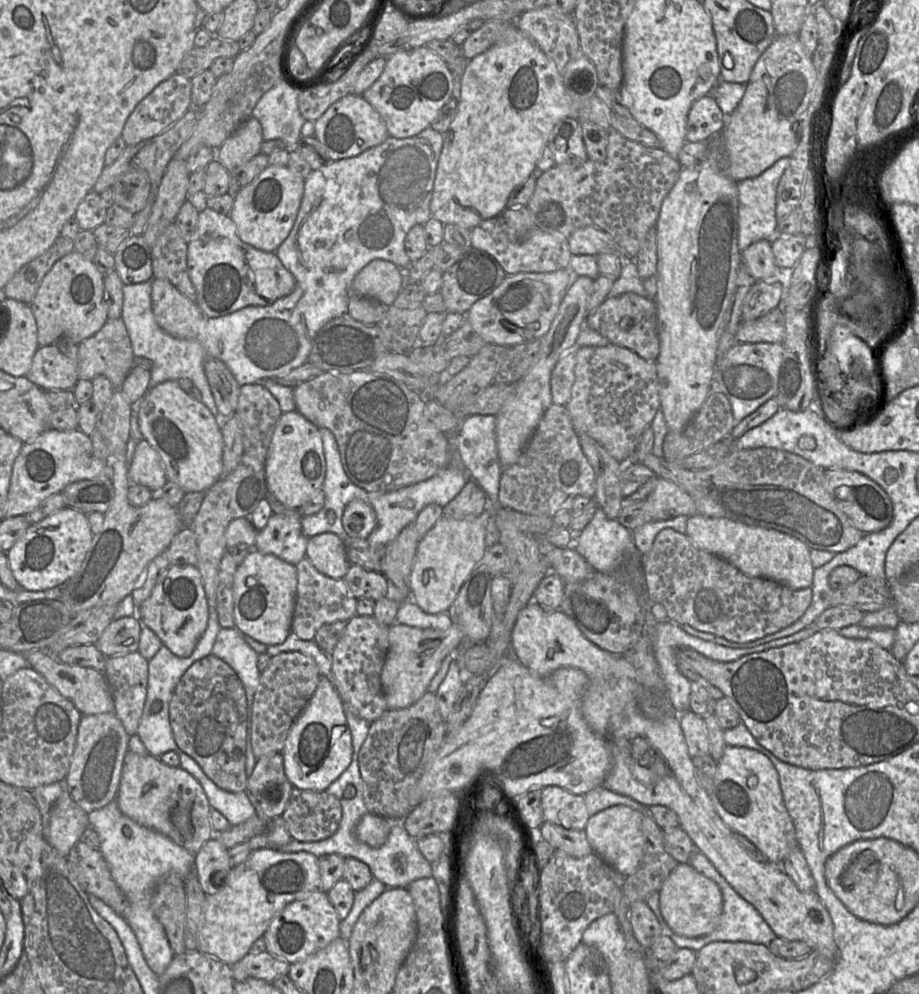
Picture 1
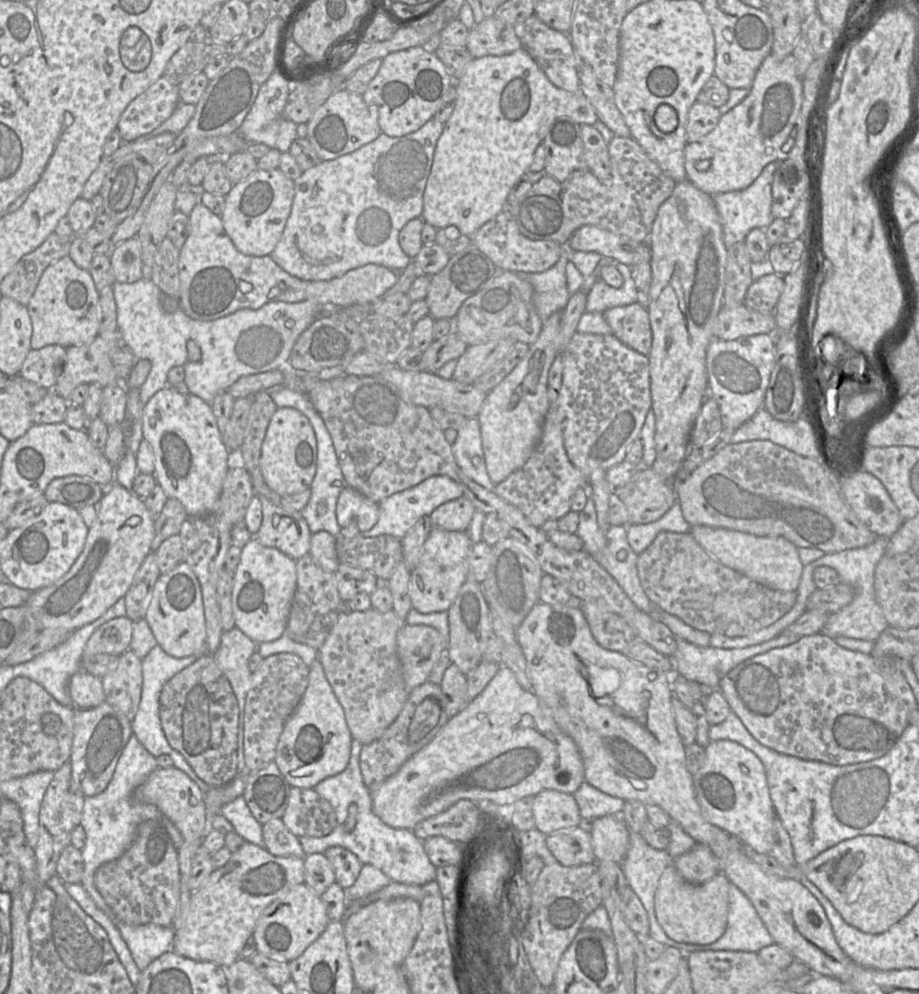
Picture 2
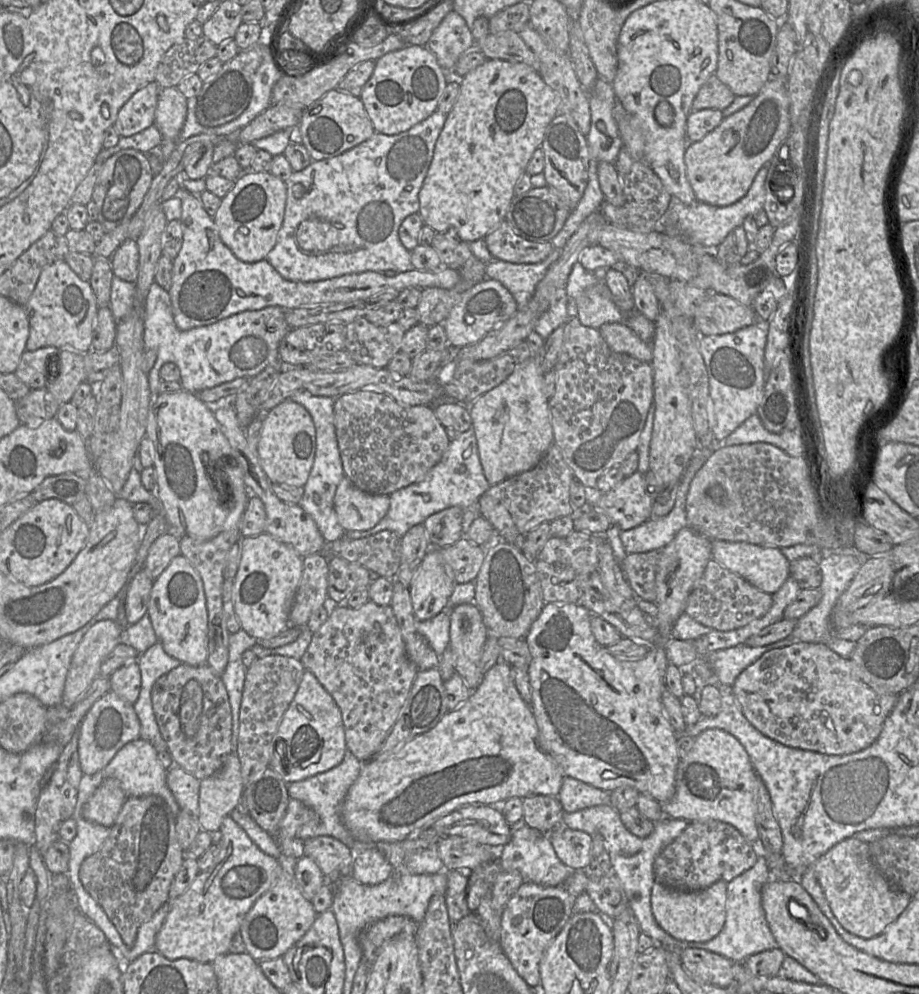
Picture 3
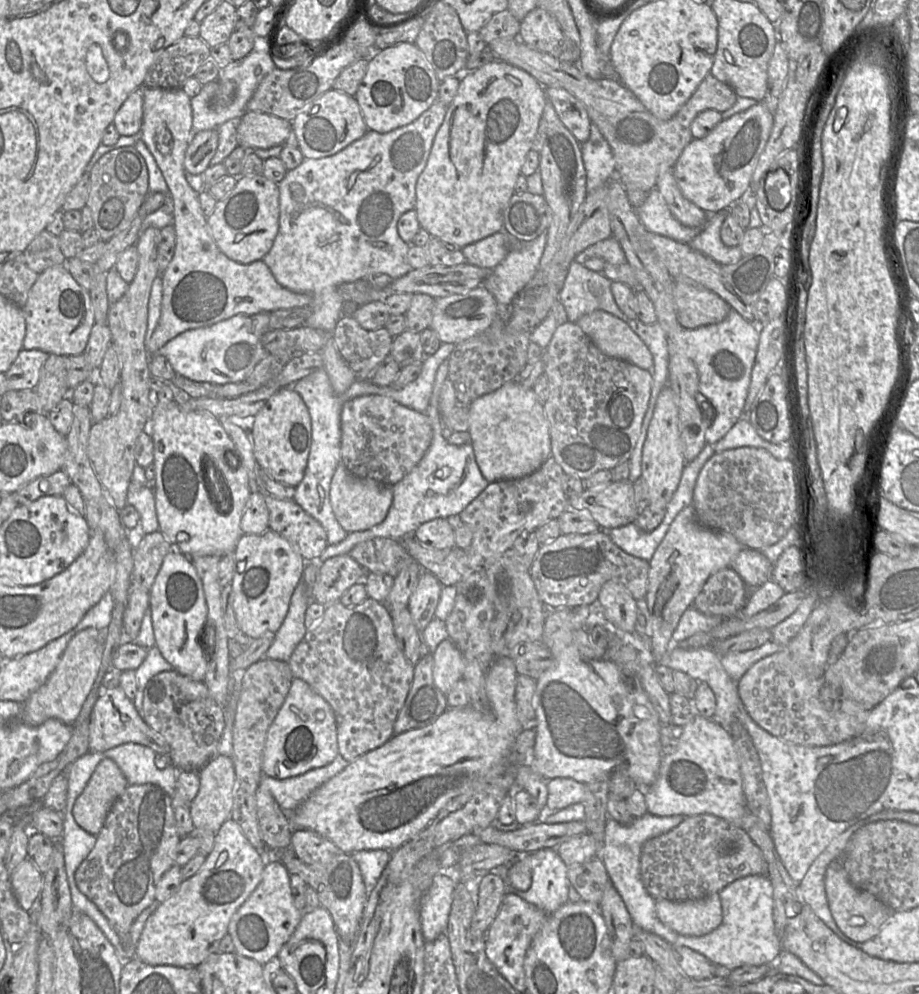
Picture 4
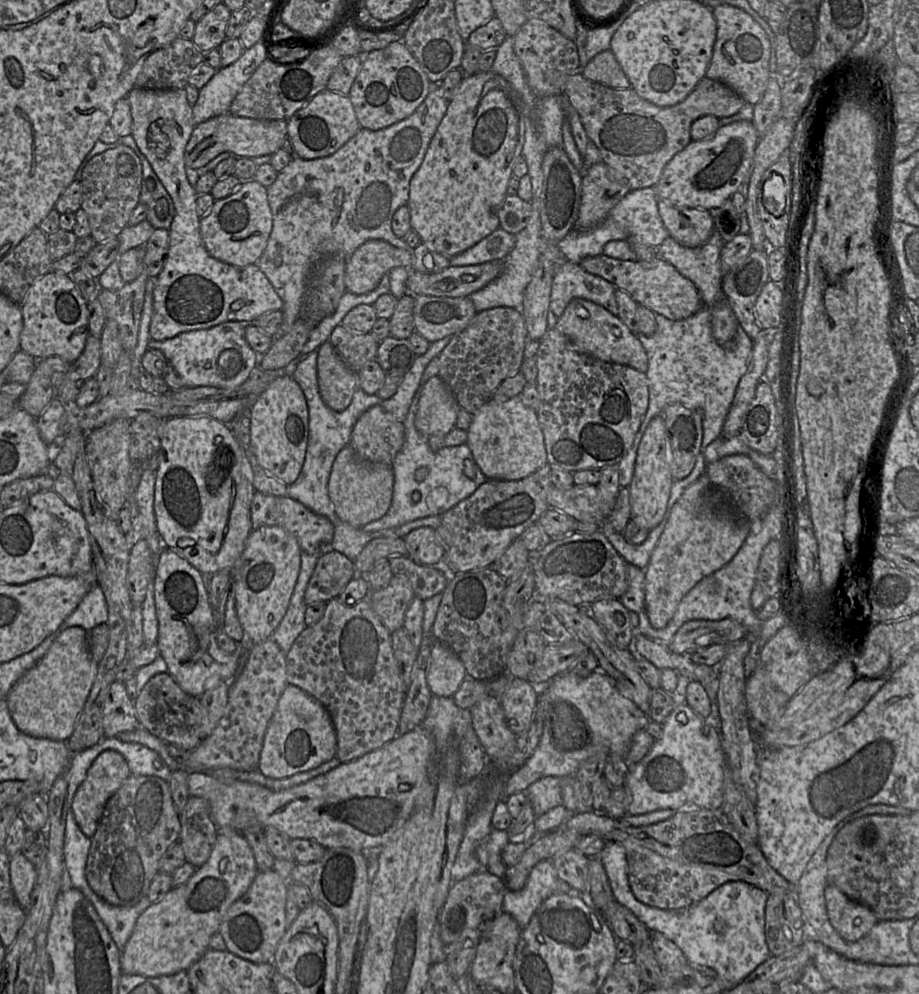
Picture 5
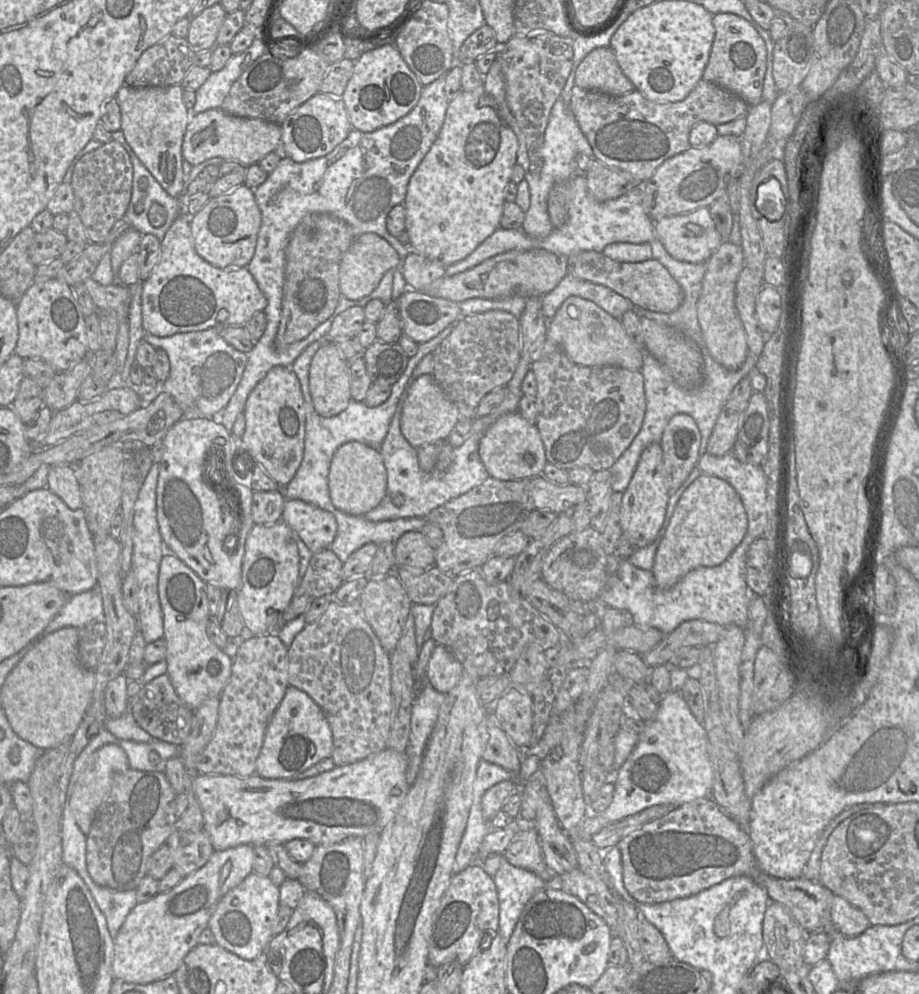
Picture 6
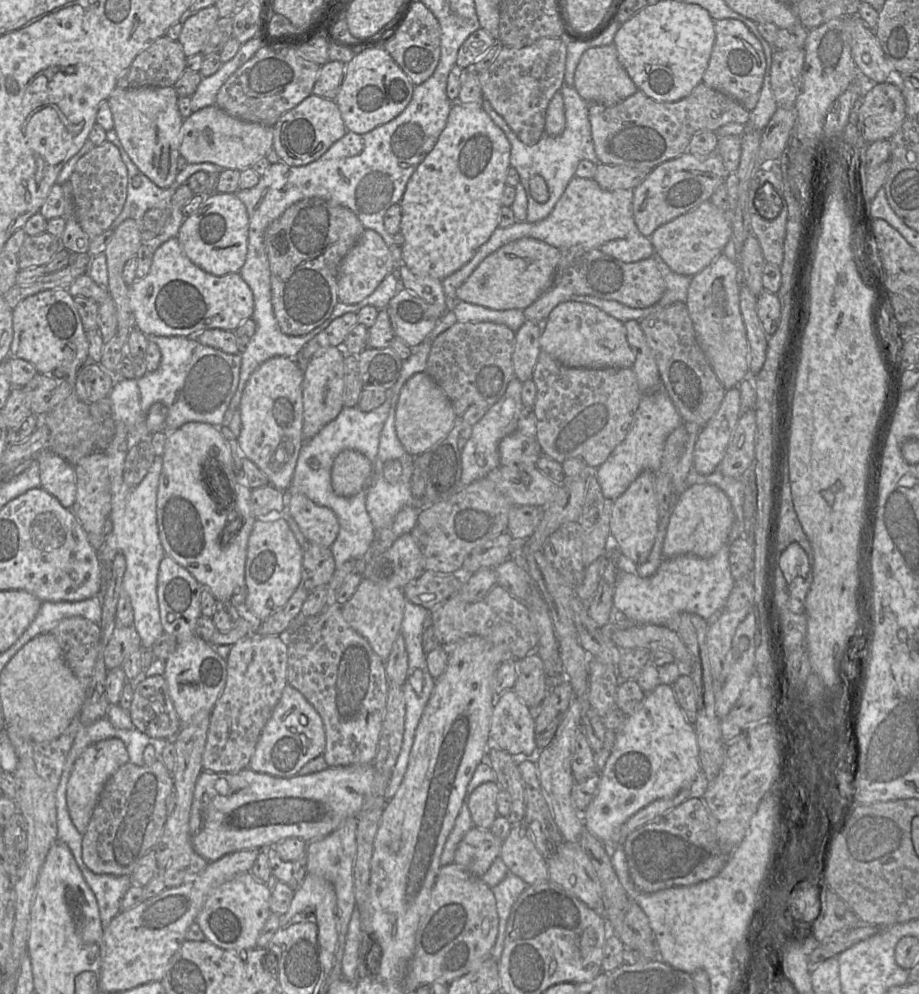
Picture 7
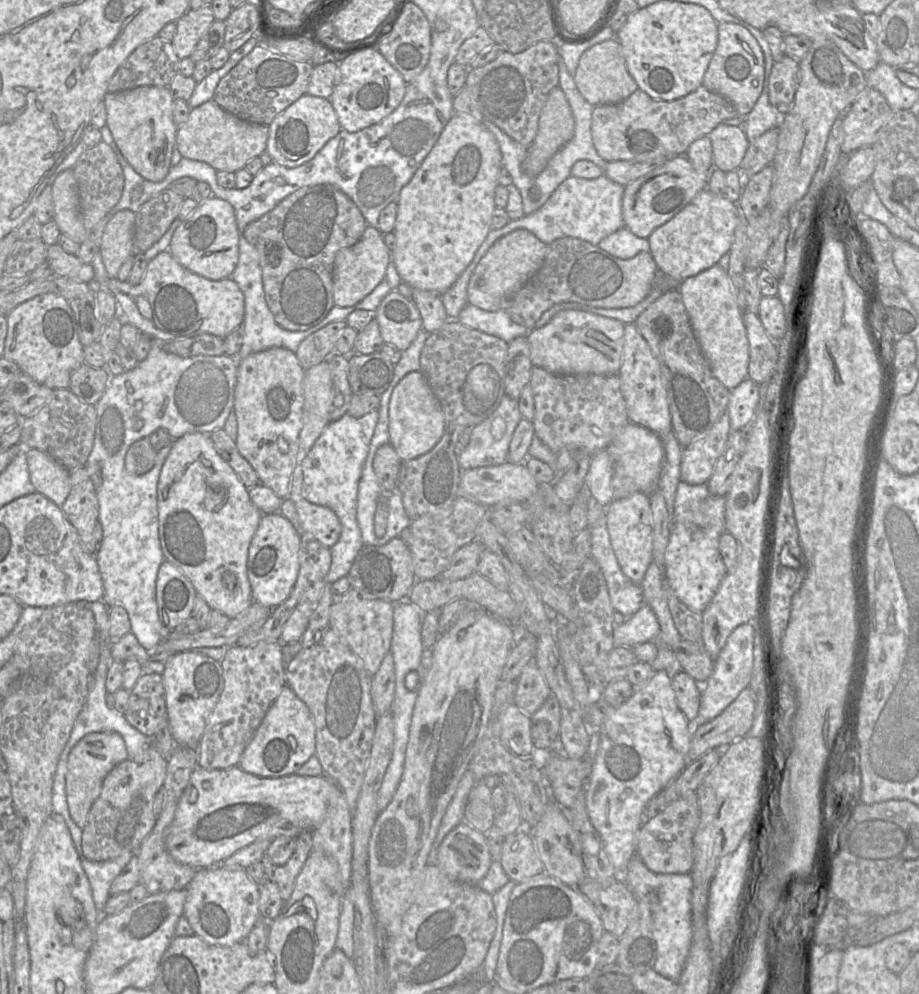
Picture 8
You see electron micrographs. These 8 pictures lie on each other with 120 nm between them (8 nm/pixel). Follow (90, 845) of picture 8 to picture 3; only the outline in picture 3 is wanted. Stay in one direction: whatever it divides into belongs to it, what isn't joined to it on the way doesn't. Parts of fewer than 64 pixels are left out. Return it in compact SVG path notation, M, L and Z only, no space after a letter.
M147 795L126 798L110 834L95 854L86 858L79 870L84 889L104 910L120 934L124 944L133 947L138 928L169 900L171 884L183 863L176 821L167 803L159 796Z

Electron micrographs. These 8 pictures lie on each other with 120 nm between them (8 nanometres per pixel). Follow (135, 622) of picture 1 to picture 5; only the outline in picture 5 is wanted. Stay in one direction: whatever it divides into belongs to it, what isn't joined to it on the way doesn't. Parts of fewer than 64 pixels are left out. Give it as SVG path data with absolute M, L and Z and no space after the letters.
M77 626L65 629L44 657L12 686L5 700L22 733L64 742L72 735L97 674L98 664L90 655L87 633Z

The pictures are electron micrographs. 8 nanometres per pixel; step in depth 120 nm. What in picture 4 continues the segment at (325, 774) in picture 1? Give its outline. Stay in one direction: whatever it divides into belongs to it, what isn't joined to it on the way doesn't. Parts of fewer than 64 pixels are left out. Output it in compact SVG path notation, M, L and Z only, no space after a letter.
M294 678L289 693L269 728L263 752L263 775L286 779L331 763L339 754L337 724L331 705L311 686Z

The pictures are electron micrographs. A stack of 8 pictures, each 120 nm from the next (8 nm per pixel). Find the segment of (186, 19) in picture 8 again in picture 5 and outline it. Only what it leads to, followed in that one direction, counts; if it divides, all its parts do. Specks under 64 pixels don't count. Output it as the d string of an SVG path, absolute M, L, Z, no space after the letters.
M222 2L196 22L192 40L202 52L219 48L226 39L226 27L230 15L231 11Z

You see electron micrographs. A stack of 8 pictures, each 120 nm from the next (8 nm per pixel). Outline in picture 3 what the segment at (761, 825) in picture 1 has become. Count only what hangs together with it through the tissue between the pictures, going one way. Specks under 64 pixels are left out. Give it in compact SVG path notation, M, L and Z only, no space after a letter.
M711 728L695 737L688 754L680 759L676 773L676 792L671 800L662 803L663 816L684 819L688 822L718 820L734 826L750 843L759 843L756 825L755 782L760 778L743 745L728 732Z

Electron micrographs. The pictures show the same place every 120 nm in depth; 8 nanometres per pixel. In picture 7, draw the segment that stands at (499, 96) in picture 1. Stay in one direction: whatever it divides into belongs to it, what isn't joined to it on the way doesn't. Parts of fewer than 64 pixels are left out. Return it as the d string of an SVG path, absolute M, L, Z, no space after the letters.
M453 102L447 123L440 134L435 146L416 167L409 178L405 192L401 198L401 222L400 232L404 237L404 243L401 248L401 263L404 264L412 273L419 276L429 276L443 280L462 268L474 256L477 249L482 246L492 235L494 230L499 227L500 213L503 191L506 186L507 170L510 167L510 143L504 132L492 121L489 115L480 105L463 105L459 102Z

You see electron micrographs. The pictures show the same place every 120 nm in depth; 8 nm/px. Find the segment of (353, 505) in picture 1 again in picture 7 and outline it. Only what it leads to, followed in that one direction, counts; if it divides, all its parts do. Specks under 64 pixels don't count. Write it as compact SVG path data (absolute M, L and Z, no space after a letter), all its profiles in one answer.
M356 450L341 451L333 462L331 483L336 495L352 497L367 490L374 463Z

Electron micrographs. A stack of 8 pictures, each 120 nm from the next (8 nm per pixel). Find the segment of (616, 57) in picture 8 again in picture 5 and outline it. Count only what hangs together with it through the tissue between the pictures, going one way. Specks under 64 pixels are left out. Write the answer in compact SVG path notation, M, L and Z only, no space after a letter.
M610 49L595 55L582 67L581 73L591 81L611 88L630 88L631 84Z

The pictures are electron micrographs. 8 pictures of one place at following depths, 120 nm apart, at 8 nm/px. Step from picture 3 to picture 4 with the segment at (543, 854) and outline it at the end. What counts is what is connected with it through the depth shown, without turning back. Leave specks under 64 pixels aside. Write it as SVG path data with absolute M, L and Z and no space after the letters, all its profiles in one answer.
M543 848L528 854L532 869L530 888L520 891L508 886L507 893L520 896L545 913L552 913L569 901L571 883L567 877L568 867L554 848Z

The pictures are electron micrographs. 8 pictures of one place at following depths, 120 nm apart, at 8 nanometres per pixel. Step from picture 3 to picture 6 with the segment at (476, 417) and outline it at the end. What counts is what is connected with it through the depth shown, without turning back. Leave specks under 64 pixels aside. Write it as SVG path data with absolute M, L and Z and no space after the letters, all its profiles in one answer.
M518 411L501 416L488 428L480 440L478 453L489 476L501 481L541 475L547 463L544 445L536 425L525 420Z

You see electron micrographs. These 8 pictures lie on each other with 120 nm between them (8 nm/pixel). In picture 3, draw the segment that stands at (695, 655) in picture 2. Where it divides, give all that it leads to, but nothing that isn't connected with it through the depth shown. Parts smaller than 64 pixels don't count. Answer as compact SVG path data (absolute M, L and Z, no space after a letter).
M789 636L766 646L751 647L746 644L740 644L709 652L704 657L713 669L719 682L732 687L739 674L758 660L765 652L790 646L794 642L791 636Z

